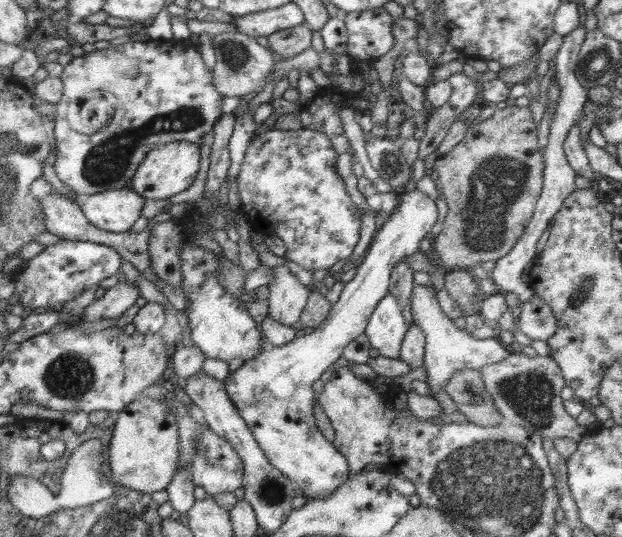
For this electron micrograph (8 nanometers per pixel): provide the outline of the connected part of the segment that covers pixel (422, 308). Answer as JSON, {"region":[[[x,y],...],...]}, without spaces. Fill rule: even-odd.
{"region":[[[415,285],[410,297],[411,313],[415,325],[425,333],[425,358],[423,366],[427,372],[427,385],[431,395],[444,387],[449,378],[460,369],[478,370],[487,364],[503,361],[512,352],[498,337],[491,339],[475,339],[469,330],[460,330],[453,324],[440,308],[436,293],[432,287]]]}

